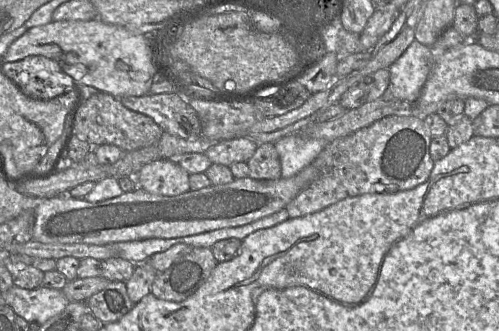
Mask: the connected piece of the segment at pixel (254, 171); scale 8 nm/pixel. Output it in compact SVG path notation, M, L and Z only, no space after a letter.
M259 144L247 162L249 177L255 180L277 180L281 177L281 162L275 144Z

